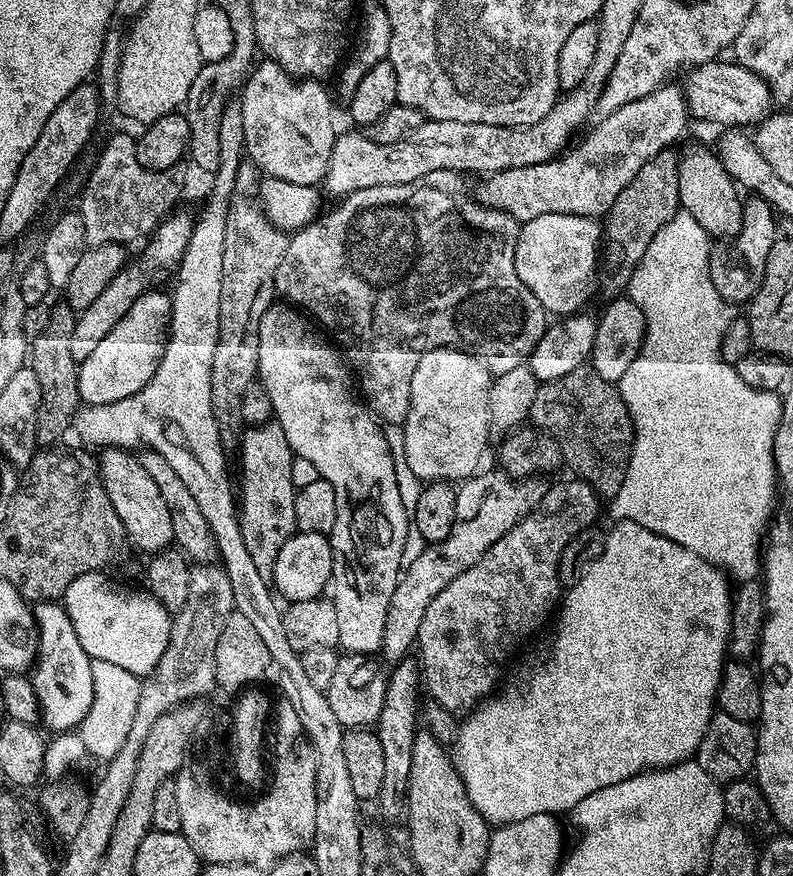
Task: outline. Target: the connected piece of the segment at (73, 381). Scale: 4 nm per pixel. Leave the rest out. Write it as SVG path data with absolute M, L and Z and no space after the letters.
M66 302L52 304L48 313L46 330L30 344L30 366L38 374L38 386L42 386L42 398L36 419L36 443L41 449L48 450L63 438L73 427L76 413L82 406L79 396L78 362L70 354L70 334L74 334L77 313Z

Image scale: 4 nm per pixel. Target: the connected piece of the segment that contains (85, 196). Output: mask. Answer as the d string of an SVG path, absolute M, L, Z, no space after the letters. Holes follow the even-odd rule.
M116 132L104 144L80 196L78 211L86 229L88 247L106 242L131 245L131 240L143 241L155 232L161 220L177 207L176 199L184 192L184 164L151 172L138 164L135 135ZM176 204L176 205L175 205Z

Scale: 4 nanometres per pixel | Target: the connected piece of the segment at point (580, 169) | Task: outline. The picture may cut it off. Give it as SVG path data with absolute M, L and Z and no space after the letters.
M667 84L598 122L578 148L555 160L491 173L478 193L480 202L510 213L520 224L543 214L601 217L650 158L677 143L690 117L683 87Z

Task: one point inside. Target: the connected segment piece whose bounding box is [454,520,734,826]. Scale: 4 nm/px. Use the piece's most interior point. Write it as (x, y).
(630, 684)

